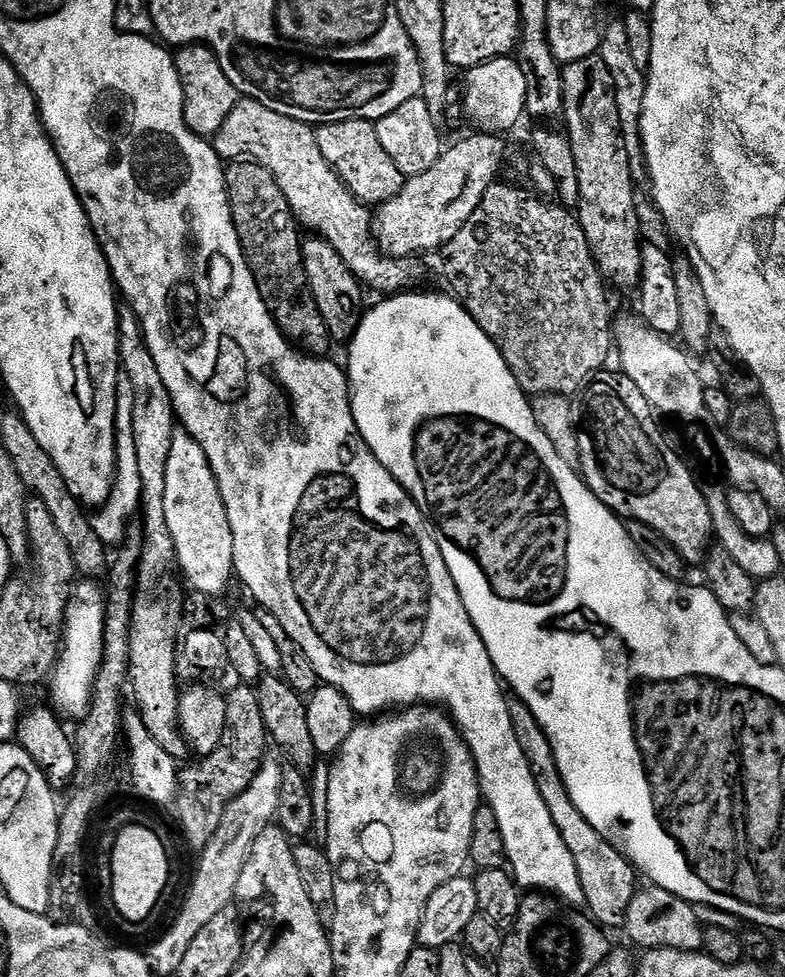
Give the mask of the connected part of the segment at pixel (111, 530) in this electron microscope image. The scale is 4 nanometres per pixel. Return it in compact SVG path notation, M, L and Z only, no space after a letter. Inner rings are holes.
M121 375L116 381L116 474L112 478L112 489L108 494L108 501L99 505L91 517L94 534L98 534L100 541L106 546L119 546L124 543L124 537L130 527L132 512L141 509L142 474L138 474L138 453L134 450L134 386L130 386L130 378Z

